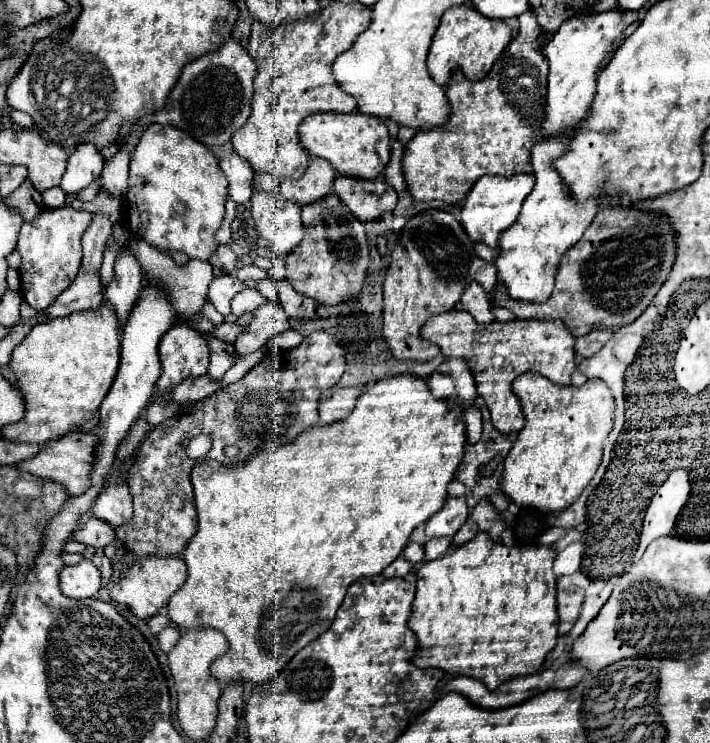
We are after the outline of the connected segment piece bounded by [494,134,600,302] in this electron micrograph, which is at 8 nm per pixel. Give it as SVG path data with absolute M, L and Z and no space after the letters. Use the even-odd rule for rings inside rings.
M554 136L550 140L540 140L532 148L532 166L536 176L536 186L532 194L526 198L518 220L500 236L496 270L498 284L502 284L512 300L524 302L542 302L548 300L554 290L554 276L558 272L558 264L568 248L572 248L590 226L598 212L600 200L586 200L578 204L568 194L562 178L550 166L552 160L562 156L568 148L572 136Z

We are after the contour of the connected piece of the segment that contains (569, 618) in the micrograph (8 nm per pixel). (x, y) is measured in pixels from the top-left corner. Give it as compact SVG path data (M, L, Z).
M576 572L572 576L562 576L558 578L558 592L556 592L556 604L558 604L558 618L560 618L560 636L572 630L582 602L584 602L584 592L588 588L590 580L582 574Z

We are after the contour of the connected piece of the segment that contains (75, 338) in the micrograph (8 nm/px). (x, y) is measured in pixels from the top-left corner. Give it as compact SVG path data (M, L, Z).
M102 302L96 310L86 312L74 312L66 318L54 318L48 324L36 324L32 332L14 348L10 366L14 374L18 376L18 386L24 394L26 402L26 416L24 420L16 424L8 424L2 432L2 438L12 442L34 442L44 444L50 440L56 440L58 436L64 436L72 430L78 432L92 432L96 424L96 416L100 410L100 404L108 390L112 388L112 382L118 372L120 364L120 340L118 340L120 322L114 312L114 308L106 302Z

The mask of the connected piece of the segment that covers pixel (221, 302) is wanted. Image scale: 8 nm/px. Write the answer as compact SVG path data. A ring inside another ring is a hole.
M224 274L224 276L218 276L210 282L210 288L208 288L208 298L210 302L214 304L214 308L226 316L230 314L230 302L232 298L242 292L246 288L246 284L242 280L238 280L236 276L230 276L230 274Z

